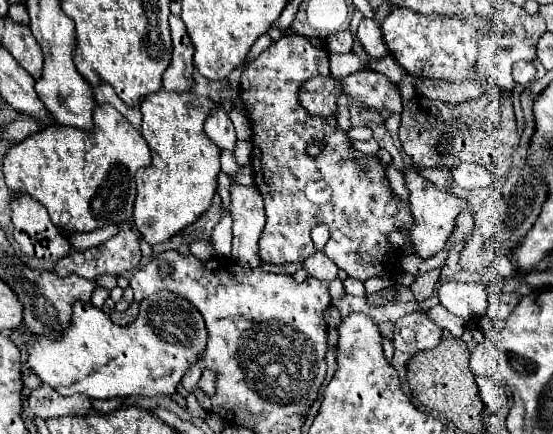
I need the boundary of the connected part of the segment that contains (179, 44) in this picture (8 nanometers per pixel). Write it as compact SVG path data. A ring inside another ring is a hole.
M169 16L173 54L163 74L163 88L171 92L187 92L193 86L193 44L179 16Z

